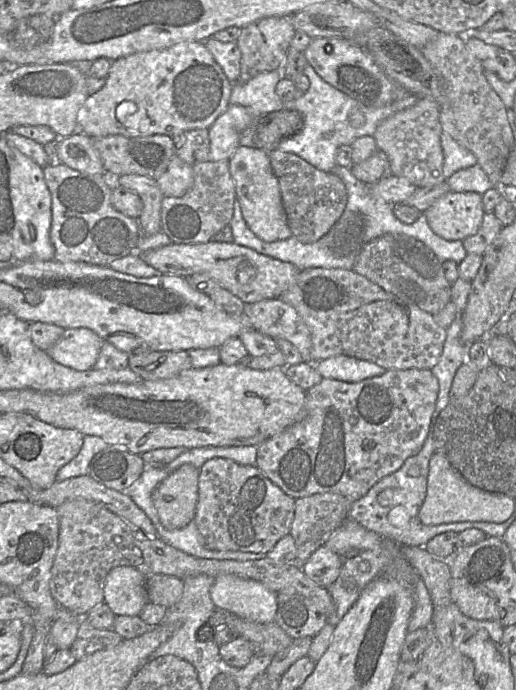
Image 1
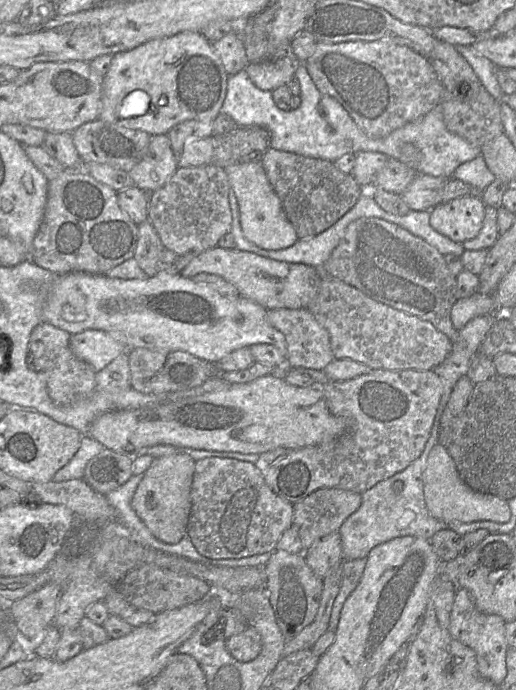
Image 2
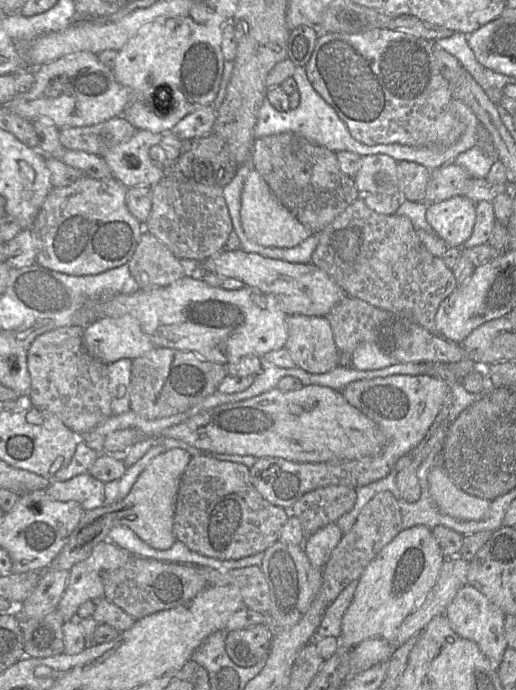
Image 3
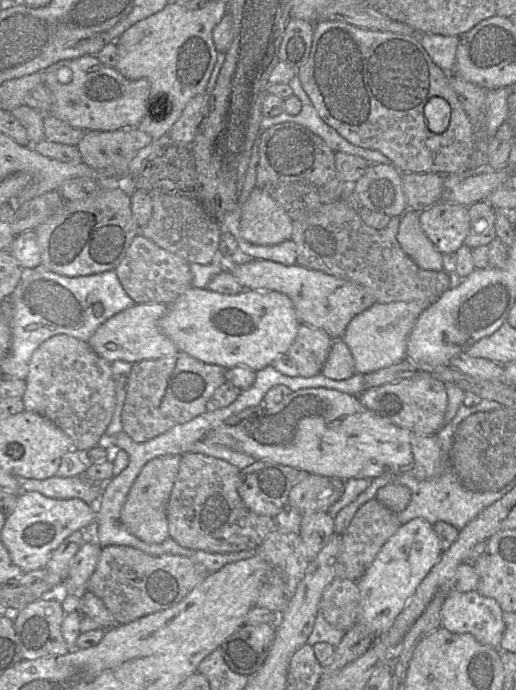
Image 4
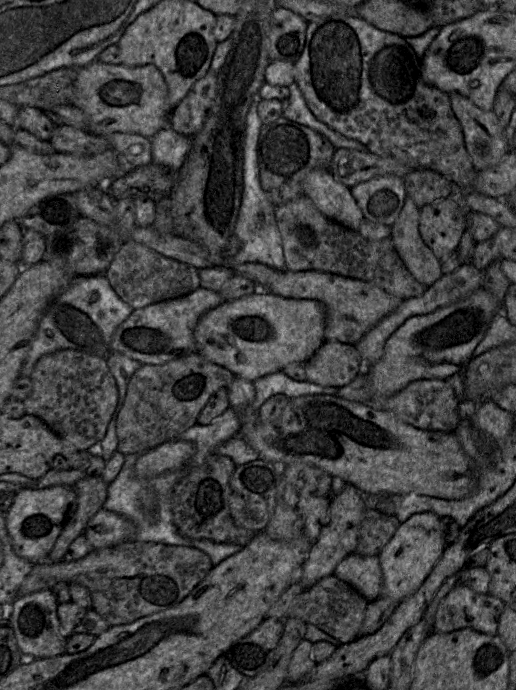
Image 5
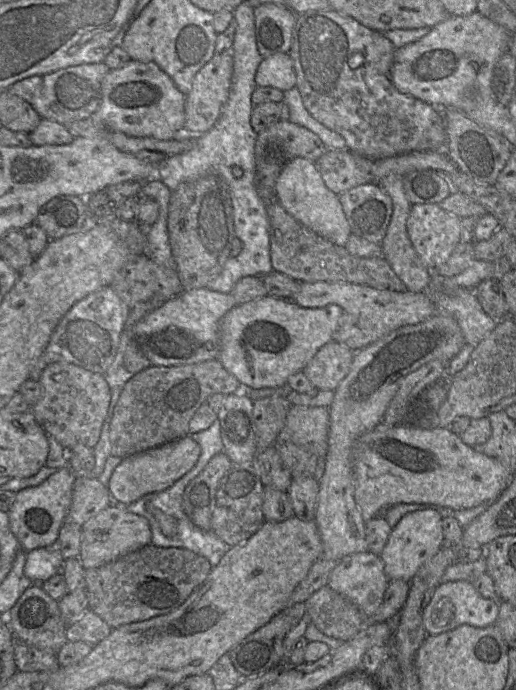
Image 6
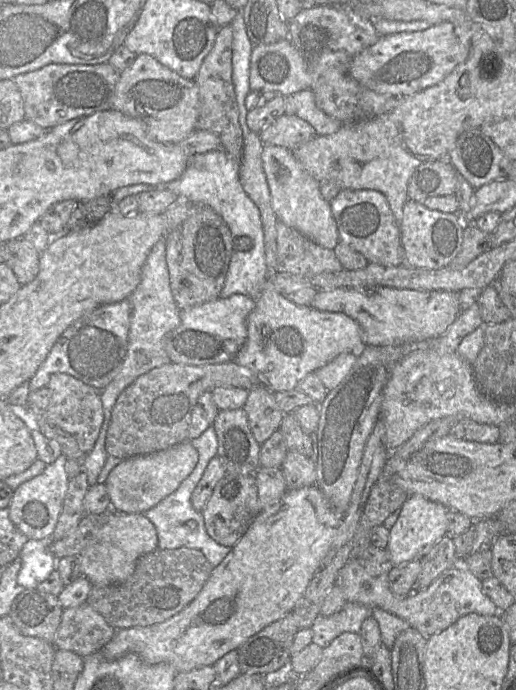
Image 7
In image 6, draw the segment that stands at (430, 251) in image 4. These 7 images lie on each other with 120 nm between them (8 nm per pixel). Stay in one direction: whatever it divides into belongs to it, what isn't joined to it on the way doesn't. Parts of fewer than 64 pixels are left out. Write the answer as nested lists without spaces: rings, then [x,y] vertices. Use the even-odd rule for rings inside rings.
[[[389,174],[376,182],[391,197],[393,204],[390,223],[381,243],[382,256],[388,261],[393,271],[405,284],[407,290],[411,292],[424,292],[431,283],[431,270],[421,262],[407,232],[407,219],[412,204],[409,202],[404,189],[403,176],[404,175]]]

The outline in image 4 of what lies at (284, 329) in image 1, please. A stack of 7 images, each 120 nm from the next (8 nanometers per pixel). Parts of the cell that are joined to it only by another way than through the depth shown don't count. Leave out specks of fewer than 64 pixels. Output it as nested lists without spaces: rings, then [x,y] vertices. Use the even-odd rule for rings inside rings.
[[[301,323],[288,349],[301,377],[315,377],[325,364],[333,339],[324,331]]]

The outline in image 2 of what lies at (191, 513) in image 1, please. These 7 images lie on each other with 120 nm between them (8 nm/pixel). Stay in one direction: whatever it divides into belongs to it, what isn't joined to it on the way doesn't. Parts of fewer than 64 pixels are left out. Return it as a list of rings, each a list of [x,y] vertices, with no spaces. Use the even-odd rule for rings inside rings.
[[[187,454],[155,458],[138,484],[131,506],[151,534],[161,542],[176,544],[186,534],[194,470],[195,461]]]

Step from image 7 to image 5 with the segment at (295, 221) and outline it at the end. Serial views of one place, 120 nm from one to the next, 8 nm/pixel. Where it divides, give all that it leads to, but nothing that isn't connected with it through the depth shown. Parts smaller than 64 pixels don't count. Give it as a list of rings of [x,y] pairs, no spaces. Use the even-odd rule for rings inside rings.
[[[314,169],[303,182],[303,195],[327,218],[357,231],[363,214],[350,188],[336,181],[329,170]]]

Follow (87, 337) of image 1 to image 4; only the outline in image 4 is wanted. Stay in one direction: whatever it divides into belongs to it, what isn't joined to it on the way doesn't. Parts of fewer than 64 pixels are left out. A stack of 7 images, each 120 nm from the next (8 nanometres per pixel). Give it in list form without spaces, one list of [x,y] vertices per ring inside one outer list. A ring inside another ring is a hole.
[[[163,303],[135,304],[100,325],[87,343],[94,352],[109,363],[122,360],[134,364],[142,360],[172,356],[178,352],[178,349],[159,326],[161,318],[168,310],[169,305]]]

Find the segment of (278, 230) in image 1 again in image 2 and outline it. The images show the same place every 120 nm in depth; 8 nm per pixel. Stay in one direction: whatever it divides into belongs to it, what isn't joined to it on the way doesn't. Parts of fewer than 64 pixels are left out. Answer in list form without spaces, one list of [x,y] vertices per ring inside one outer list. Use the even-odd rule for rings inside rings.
[[[260,161],[237,163],[226,167],[230,188],[234,191],[240,213],[240,223],[248,241],[265,250],[279,250],[292,246],[297,234],[287,219]]]

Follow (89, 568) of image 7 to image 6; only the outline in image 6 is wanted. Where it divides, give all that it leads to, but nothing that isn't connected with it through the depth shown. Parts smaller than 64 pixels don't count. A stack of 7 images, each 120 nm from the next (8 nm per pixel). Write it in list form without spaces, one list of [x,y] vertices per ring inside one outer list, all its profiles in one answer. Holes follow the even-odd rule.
[[[110,504],[82,525],[78,559],[85,570],[96,568],[150,544],[151,539],[150,524],[145,517],[128,511],[122,505]]]

